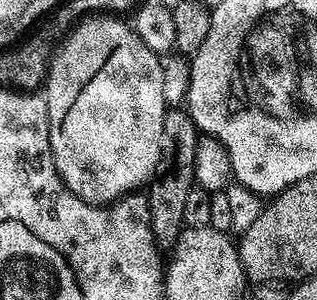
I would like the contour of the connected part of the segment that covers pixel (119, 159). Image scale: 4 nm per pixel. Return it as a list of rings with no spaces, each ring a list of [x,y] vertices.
[[[93,16],[82,21],[72,31],[74,34],[66,40],[65,47],[61,46],[58,49],[59,61],[56,69],[52,69],[48,81],[43,86],[43,97],[49,109],[49,139],[55,168],[68,190],[75,192],[75,196],[79,196],[83,201],[94,204],[112,204],[128,194],[148,187],[153,180],[153,175],[157,173],[157,165],[161,159],[163,116],[167,105],[163,96],[163,69],[160,68],[160,57],[155,52],[151,52],[151,48],[147,48],[147,44],[143,44],[143,40],[139,40],[139,36],[128,21],[120,22],[120,20],[122,19],[117,16]]]

